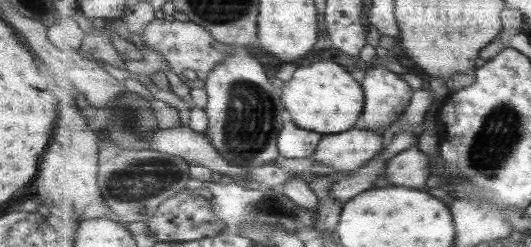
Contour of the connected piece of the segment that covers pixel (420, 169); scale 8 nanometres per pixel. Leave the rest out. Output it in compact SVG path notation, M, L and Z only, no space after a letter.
M416 146L390 160L382 182L423 188L427 186L432 172L431 157Z

